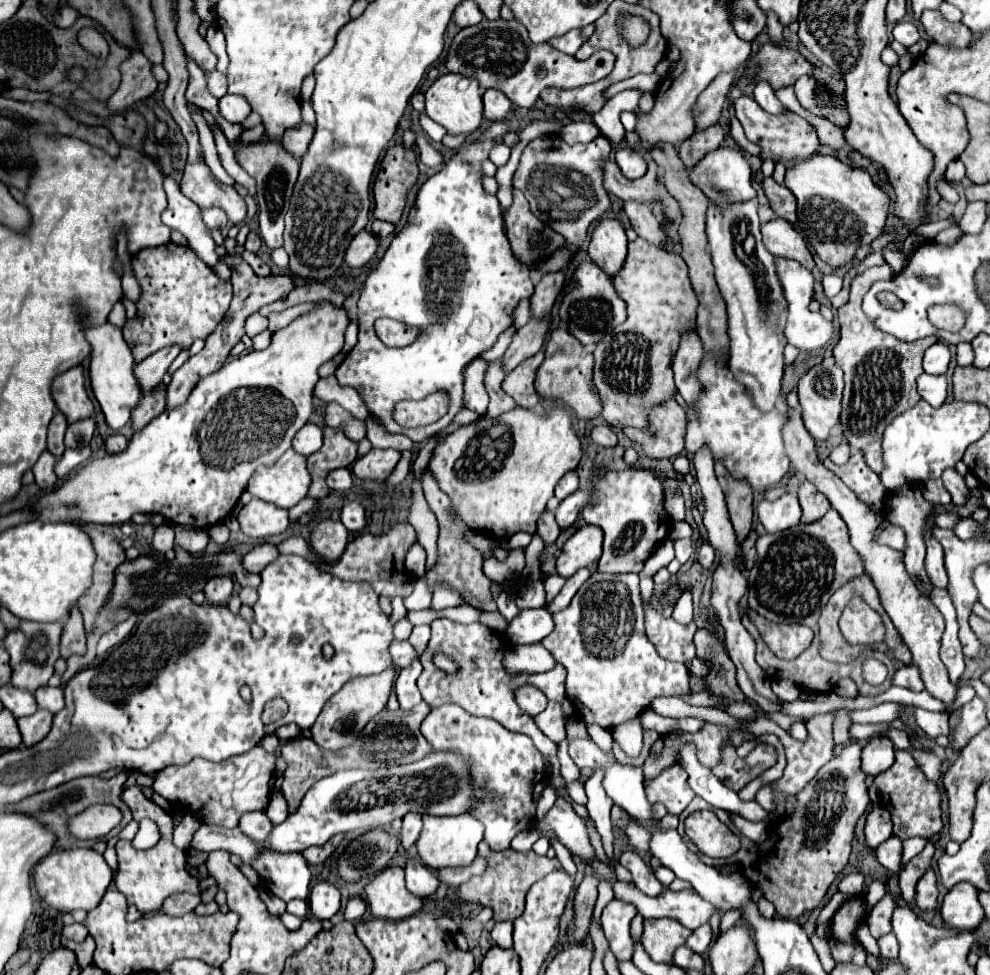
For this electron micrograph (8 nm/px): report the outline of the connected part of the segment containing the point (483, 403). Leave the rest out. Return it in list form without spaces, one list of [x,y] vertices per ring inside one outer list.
[[[480,358],[475,359],[469,363],[469,371],[465,369],[465,383],[463,383],[463,403],[467,409],[475,411],[477,415],[485,415],[487,413],[487,391],[483,387],[485,371],[489,362],[481,361]]]

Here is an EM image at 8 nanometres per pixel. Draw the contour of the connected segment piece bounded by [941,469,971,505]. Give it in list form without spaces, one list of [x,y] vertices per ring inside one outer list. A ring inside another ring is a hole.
[[[953,469],[945,471],[941,479],[943,479],[943,483],[945,483],[945,489],[947,489],[947,491],[951,493],[951,497],[953,497],[953,505],[965,505],[967,499],[971,497],[971,491],[969,491],[967,485],[965,485],[965,479],[963,479],[957,471],[953,471]]]

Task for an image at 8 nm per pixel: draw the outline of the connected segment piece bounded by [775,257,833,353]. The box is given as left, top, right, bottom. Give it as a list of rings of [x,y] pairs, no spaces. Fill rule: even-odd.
[[[775,257],[777,263],[777,279],[781,283],[783,295],[787,299],[787,325],[783,329],[787,343],[797,347],[803,353],[811,353],[815,349],[821,349],[829,343],[831,335],[833,335],[833,323],[823,319],[821,313],[811,313],[809,311],[809,303],[813,299],[815,293],[815,277],[809,269],[805,269],[801,263],[793,261],[793,259],[783,259],[783,257]]]

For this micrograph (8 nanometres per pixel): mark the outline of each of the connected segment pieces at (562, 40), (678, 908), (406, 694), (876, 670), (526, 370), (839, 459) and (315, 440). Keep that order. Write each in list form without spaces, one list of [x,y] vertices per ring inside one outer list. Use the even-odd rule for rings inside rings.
[[[573,29],[563,37],[557,37],[557,39],[551,39],[549,41],[555,49],[559,49],[559,51],[563,53],[569,53],[569,55],[575,55],[577,53],[577,49],[585,43],[585,39],[583,39],[581,35],[580,29]]]
[[[615,881],[613,891],[617,899],[633,903],[643,917],[671,917],[687,929],[697,929],[709,923],[711,915],[721,913],[717,907],[713,907],[713,903],[705,903],[705,899],[701,899],[701,895],[697,895],[693,889],[683,889],[677,893],[667,889],[659,897],[647,897],[641,895],[635,885]]]
[[[413,663],[399,671],[395,679],[395,693],[401,709],[411,709],[421,701],[421,693],[417,689],[417,677],[421,675],[421,663]]]
[[[865,659],[865,663],[863,663],[863,679],[869,685],[881,685],[887,679],[887,667],[877,659]]]
[[[543,351],[523,361],[519,367],[515,367],[505,379],[503,379],[503,391],[515,399],[517,405],[533,409],[539,403],[539,395],[533,387],[535,371],[543,361]]]
[[[843,441],[839,447],[835,447],[835,451],[831,453],[831,461],[833,463],[837,463],[837,465],[845,465],[847,461],[849,461],[849,457],[851,457],[851,449],[849,449],[849,445],[847,445],[847,441]]]
[[[307,423],[305,427],[301,427],[293,439],[293,449],[305,457],[319,451],[321,445],[323,445],[323,429],[313,423]]]

